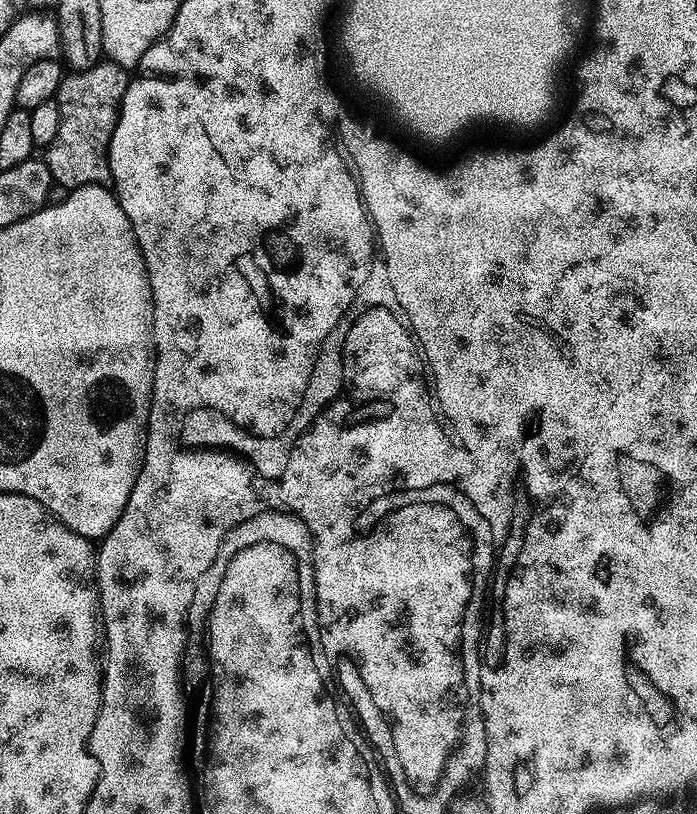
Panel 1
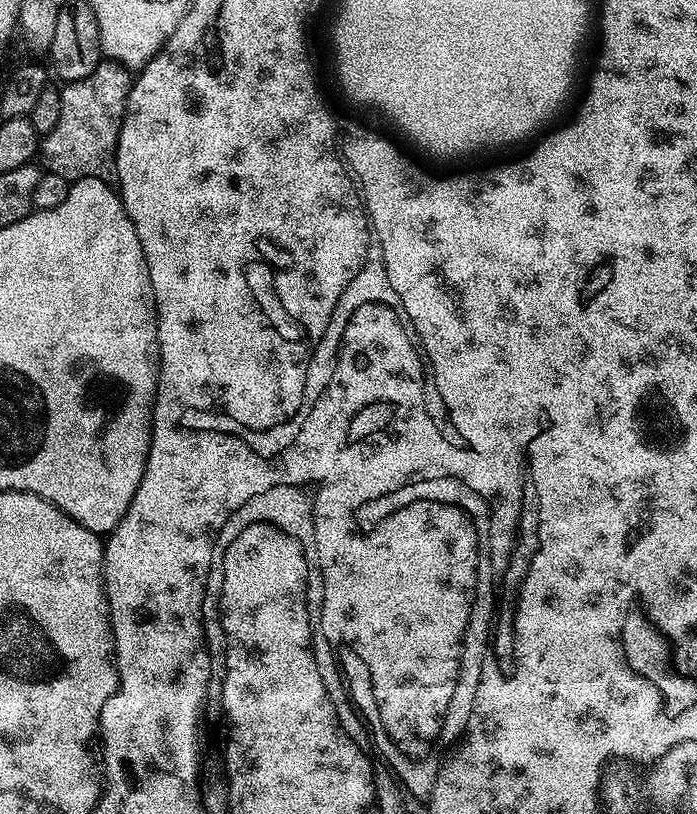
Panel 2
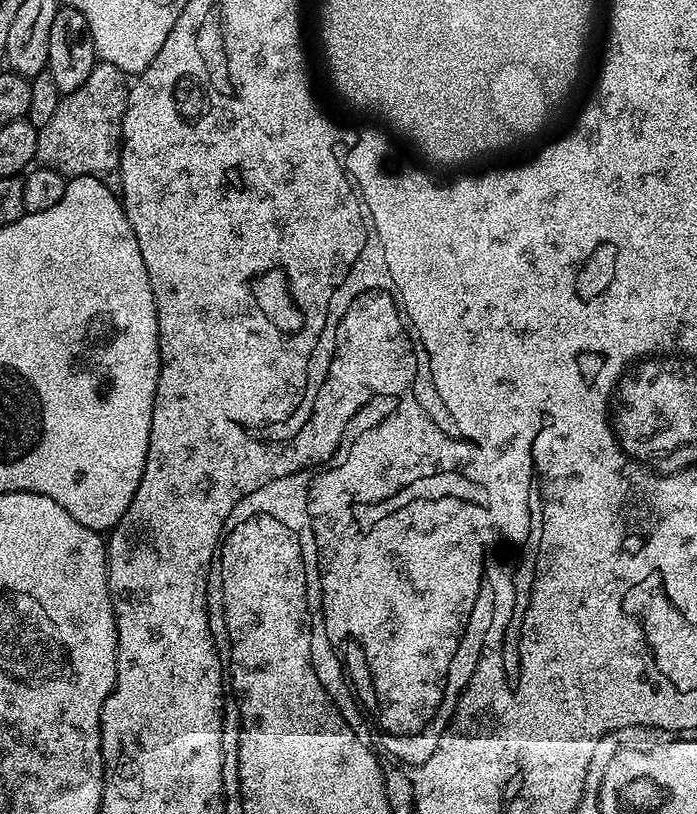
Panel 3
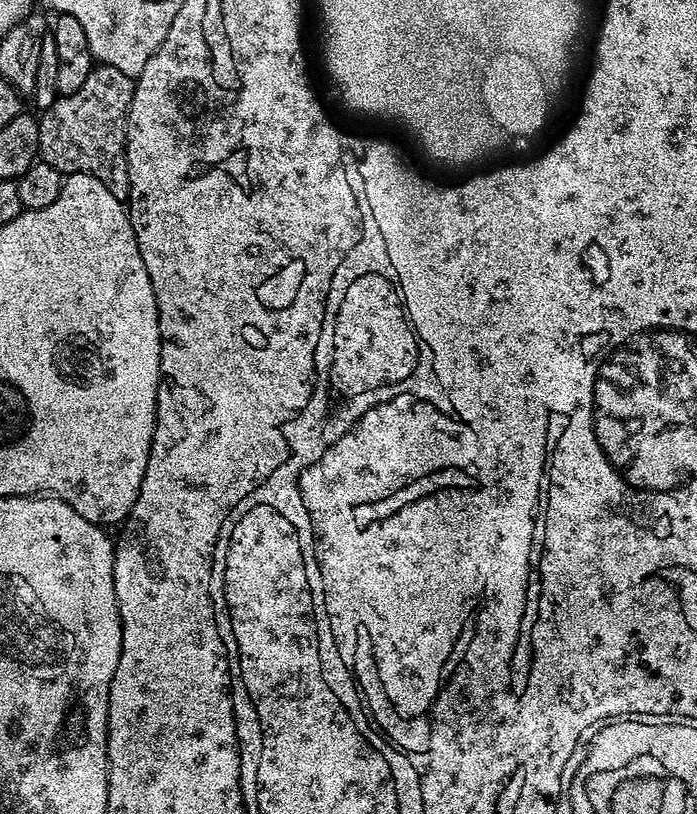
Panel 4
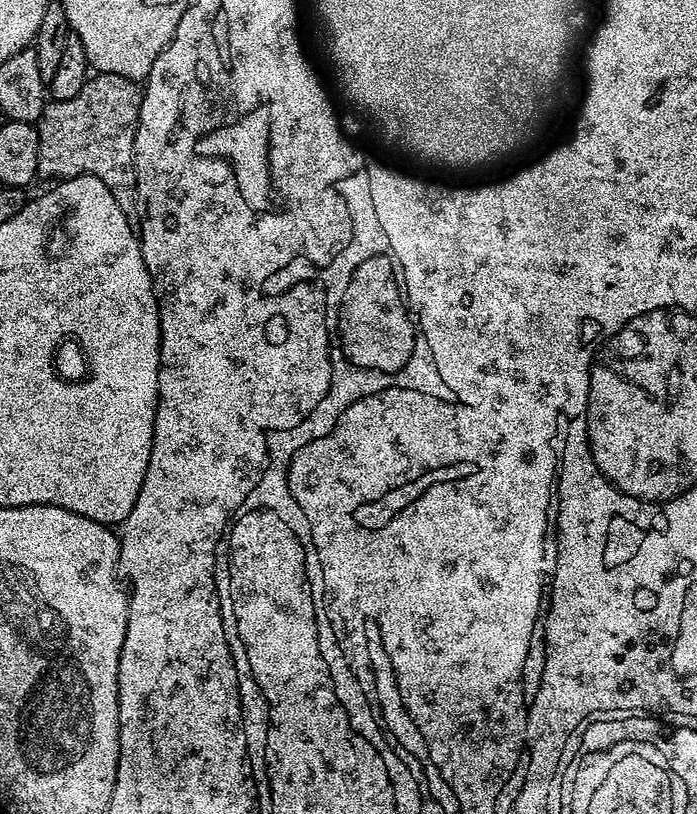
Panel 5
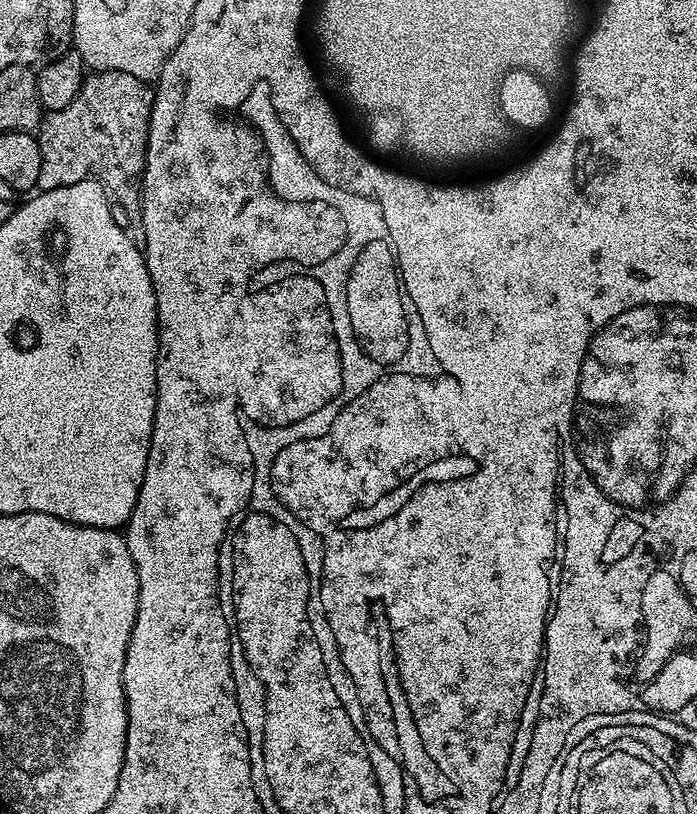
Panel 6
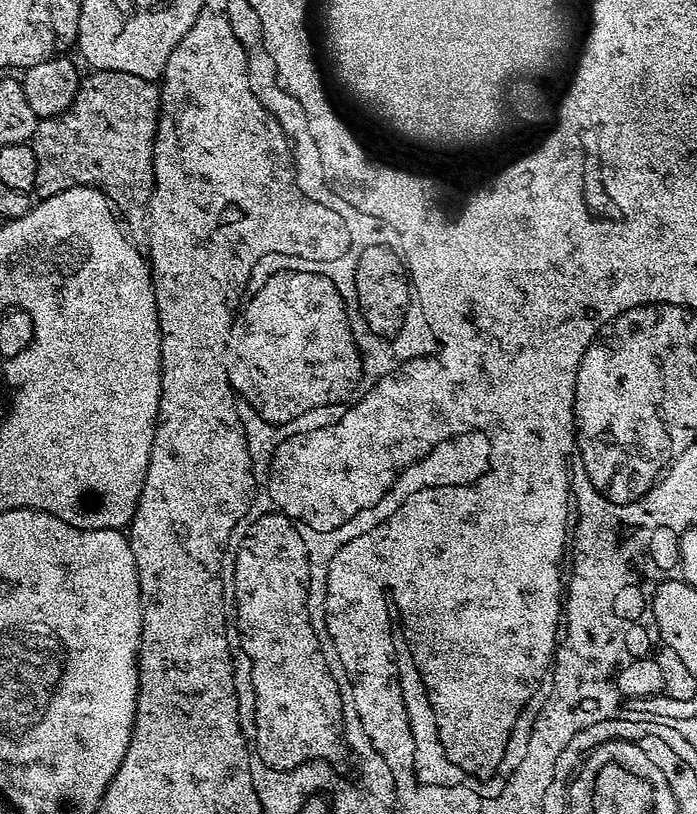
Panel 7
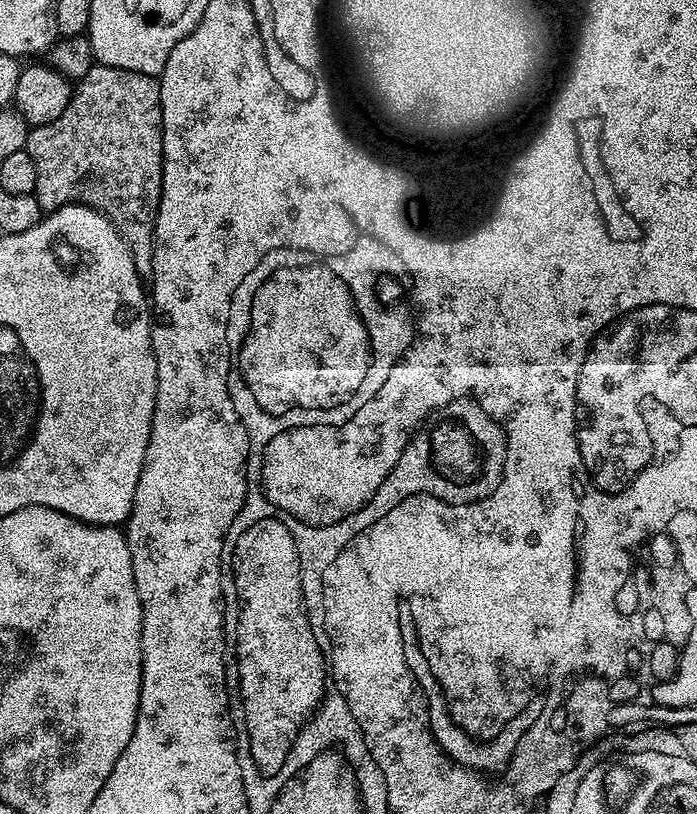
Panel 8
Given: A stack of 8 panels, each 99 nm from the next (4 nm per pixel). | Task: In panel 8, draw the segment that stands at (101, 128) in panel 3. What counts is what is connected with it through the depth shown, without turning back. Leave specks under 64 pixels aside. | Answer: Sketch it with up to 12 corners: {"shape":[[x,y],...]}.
{"shape":[[93,63],[29,131],[41,209],[85,204],[151,277],[159,79]]}

